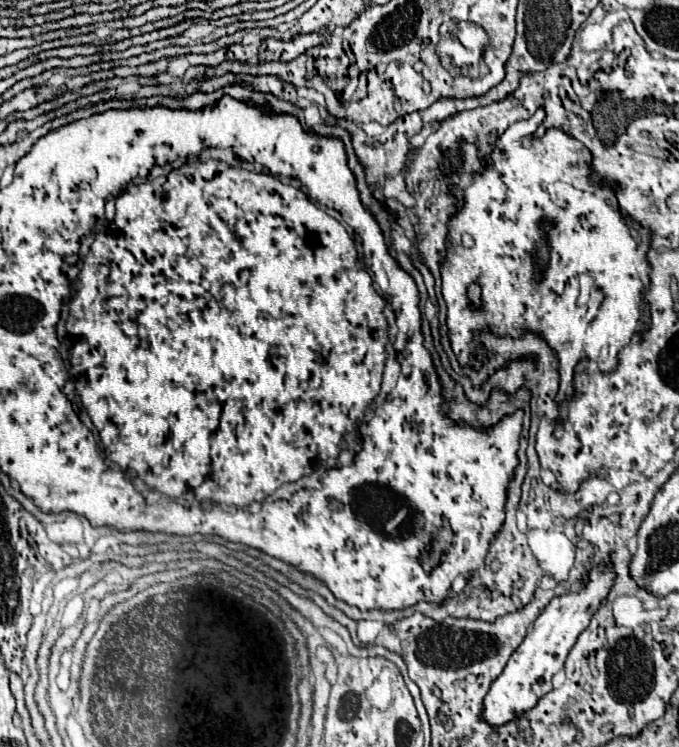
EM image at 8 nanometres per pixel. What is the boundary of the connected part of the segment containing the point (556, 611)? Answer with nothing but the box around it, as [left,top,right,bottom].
[482,566,614,728]

